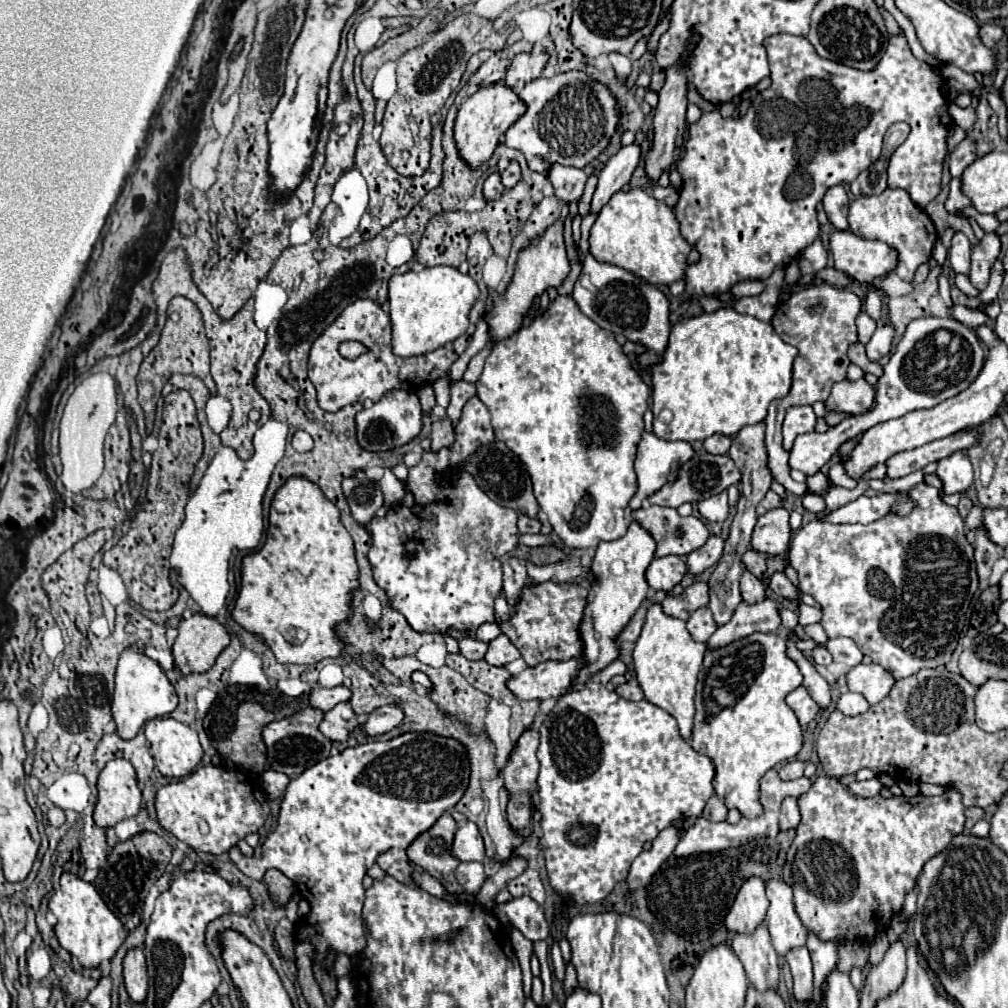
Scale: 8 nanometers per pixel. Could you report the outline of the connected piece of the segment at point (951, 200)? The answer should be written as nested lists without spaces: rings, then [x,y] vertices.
[[[954,177],[950,181],[950,195],[948,195],[948,201],[946,201],[946,209],[954,215],[960,215],[960,209],[970,205],[970,199],[962,193],[962,179],[960,177]]]

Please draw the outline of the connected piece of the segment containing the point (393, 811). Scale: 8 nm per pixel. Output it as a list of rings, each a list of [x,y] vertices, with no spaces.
[[[408,731],[390,741],[368,741],[364,745],[348,747],[320,763],[308,767],[300,777],[292,779],[286,787],[278,827],[268,839],[262,843],[262,857],[244,857],[238,847],[230,849],[230,859],[238,865],[238,869],[262,881],[266,869],[274,867],[282,871],[288,879],[294,881],[302,899],[310,903],[310,913],[302,925],[296,925],[296,941],[310,943],[314,947],[312,955],[312,969],[314,977],[322,989],[322,993],[330,999],[336,999],[336,977],[324,967],[324,957],[328,951],[334,953],[358,953],[366,947],[364,927],[362,923],[362,905],[364,905],[364,887],[362,879],[366,871],[378,863],[390,877],[416,887],[412,881],[414,865],[410,865],[406,849],[410,843],[424,831],[428,831],[442,813],[452,809],[468,789],[470,781],[470,759],[468,749],[452,739],[440,737],[430,731],[416,733]]]

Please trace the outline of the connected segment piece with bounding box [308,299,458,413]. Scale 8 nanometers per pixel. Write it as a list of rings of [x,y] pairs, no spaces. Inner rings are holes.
[[[358,299],[346,307],[330,327],[326,327],[326,331],[314,341],[308,363],[308,377],[316,387],[320,409],[334,413],[350,403],[364,403],[366,399],[376,403],[384,393],[392,389],[418,393],[424,385],[432,385],[440,377],[448,377],[452,363],[458,359],[450,345],[444,345],[432,353],[402,359],[392,353],[390,337],[390,317],[378,303],[370,299]],[[342,341],[358,341],[368,349],[368,353],[348,361],[338,353],[338,345]]]

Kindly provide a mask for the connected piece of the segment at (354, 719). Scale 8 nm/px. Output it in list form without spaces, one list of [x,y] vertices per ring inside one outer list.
[[[338,703],[334,709],[330,709],[322,723],[320,731],[330,739],[330,741],[346,741],[352,729],[358,727],[358,715],[352,711],[348,703]]]

